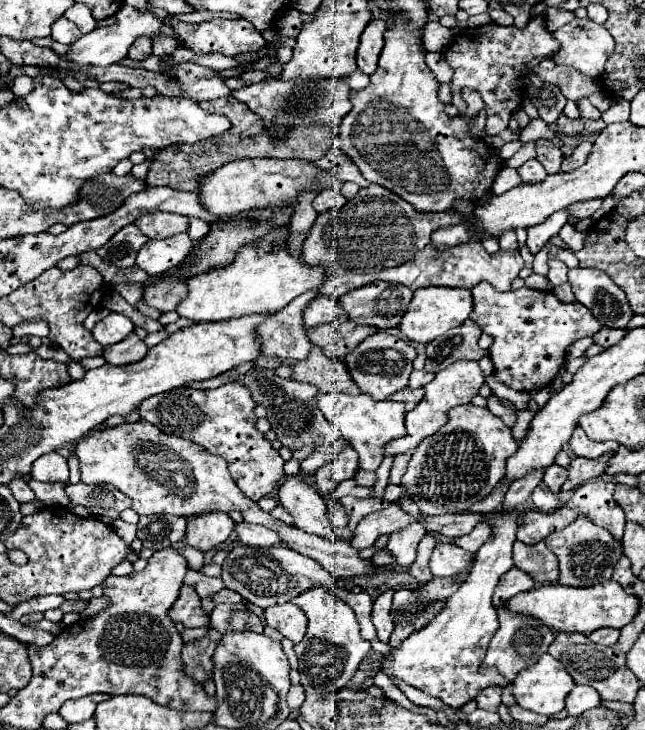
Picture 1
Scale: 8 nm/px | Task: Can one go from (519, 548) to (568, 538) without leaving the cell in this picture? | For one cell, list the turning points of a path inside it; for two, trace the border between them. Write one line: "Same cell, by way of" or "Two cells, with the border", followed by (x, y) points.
Two cells, with the border (544, 541), (545, 545), (547, 545), (547, 547), (556, 555), (556, 558), (558, 559), (558, 582)

